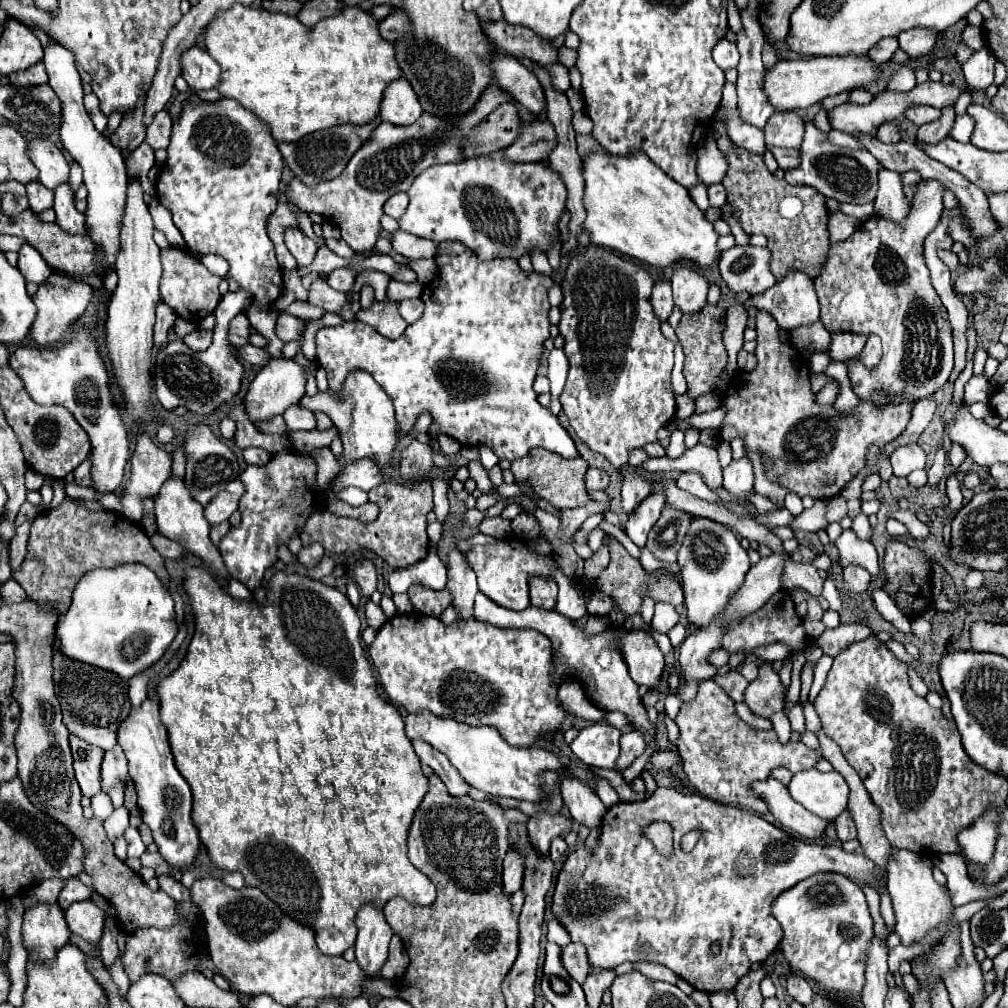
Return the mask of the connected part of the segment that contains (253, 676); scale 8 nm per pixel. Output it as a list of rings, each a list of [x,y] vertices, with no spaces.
[[[199,567],[185,571],[185,591],[195,611],[195,635],[181,667],[161,681],[157,693],[161,701],[161,721],[169,731],[175,765],[191,787],[191,817],[213,865],[223,871],[241,873],[245,885],[259,887],[273,903],[281,907],[283,913],[311,927],[315,931],[317,947],[325,955],[343,955],[355,943],[355,915],[367,903],[383,909],[389,899],[403,897],[405,901],[421,907],[431,905],[435,901],[435,887],[427,875],[411,865],[407,857],[409,827],[419,803],[425,797],[425,791],[429,791],[429,781],[423,775],[421,761],[415,757],[413,745],[405,735],[403,717],[377,693],[371,665],[363,655],[361,621],[351,601],[335,587],[327,587],[311,577],[301,577],[295,573],[287,575],[283,571],[273,575],[263,607],[259,607],[257,601],[233,599],[223,591],[215,577],[211,577],[211,573]]]

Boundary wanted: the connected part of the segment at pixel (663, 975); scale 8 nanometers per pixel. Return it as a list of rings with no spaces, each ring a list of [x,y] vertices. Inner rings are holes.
[[[637,961],[633,963],[633,969],[637,969],[639,973],[645,973],[645,977],[649,979],[657,979],[657,981],[667,981],[667,983],[677,983],[677,975],[673,971],[669,971],[663,965],[655,965],[655,963],[645,963],[645,961]]]

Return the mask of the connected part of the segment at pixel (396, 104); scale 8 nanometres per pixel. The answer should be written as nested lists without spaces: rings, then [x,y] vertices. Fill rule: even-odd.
[[[407,79],[393,81],[383,95],[379,117],[393,125],[411,125],[421,117],[423,109]]]

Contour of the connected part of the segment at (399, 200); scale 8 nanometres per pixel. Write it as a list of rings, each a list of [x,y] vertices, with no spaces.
[[[397,193],[397,195],[393,195],[393,197],[387,199],[387,203],[385,203],[383,209],[385,209],[385,213],[391,215],[393,219],[399,219],[399,217],[405,213],[407,205],[409,205],[407,193]]]

